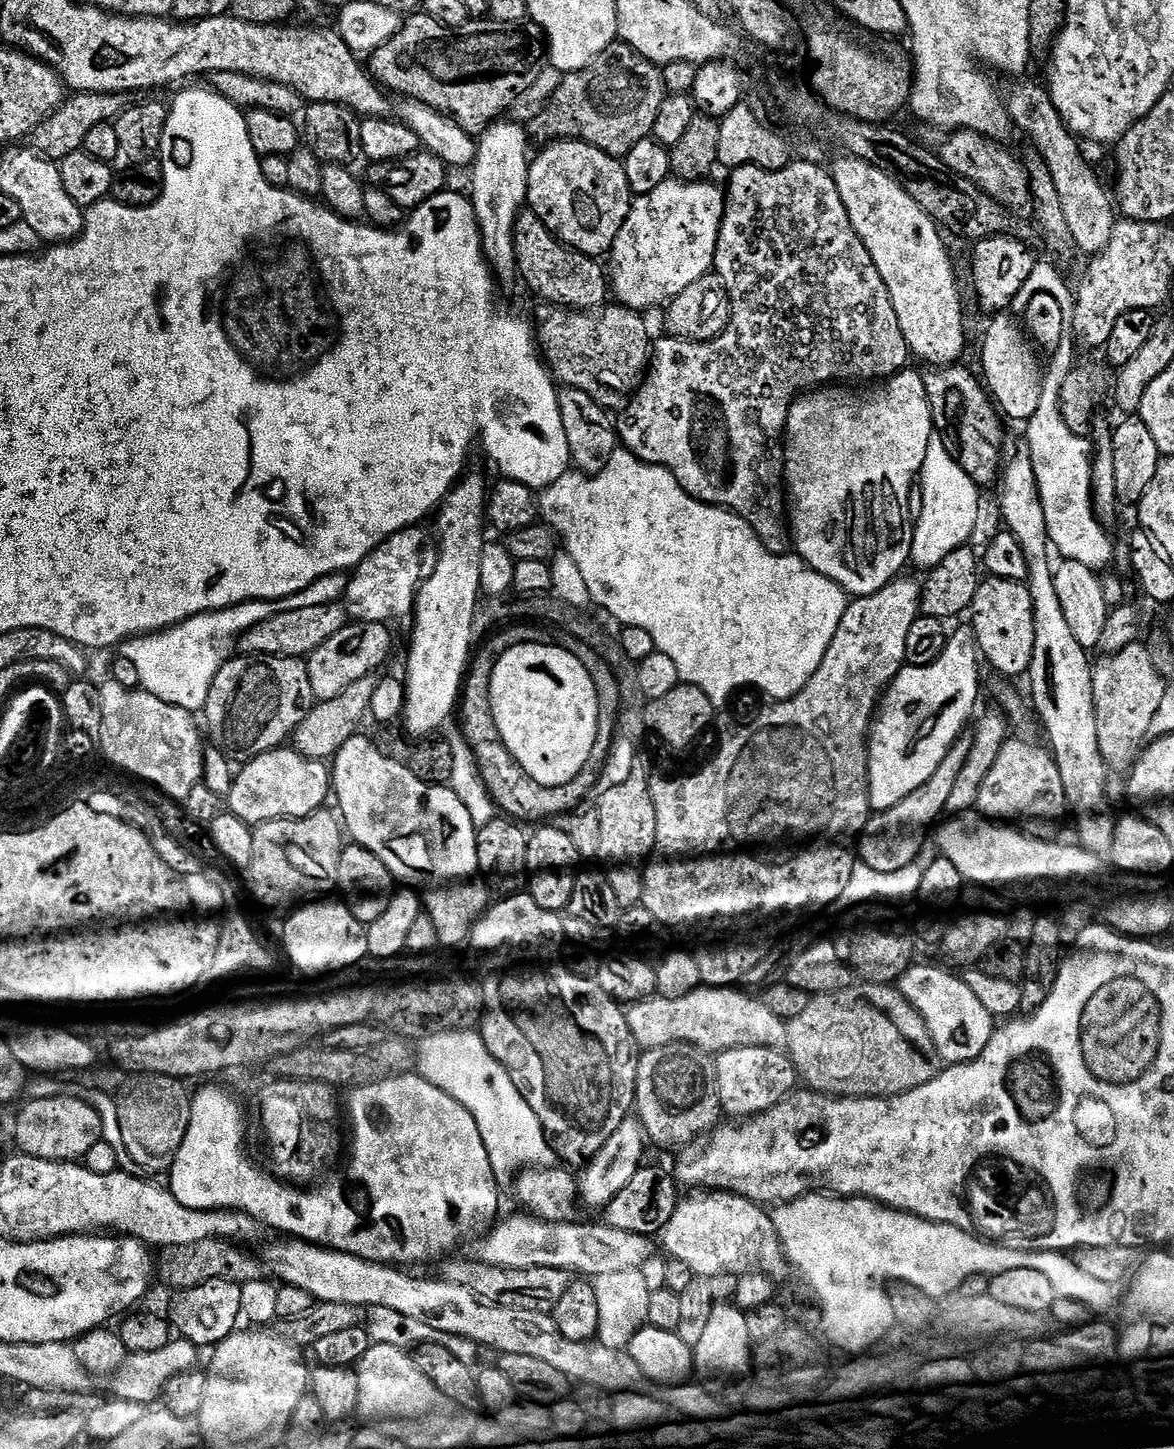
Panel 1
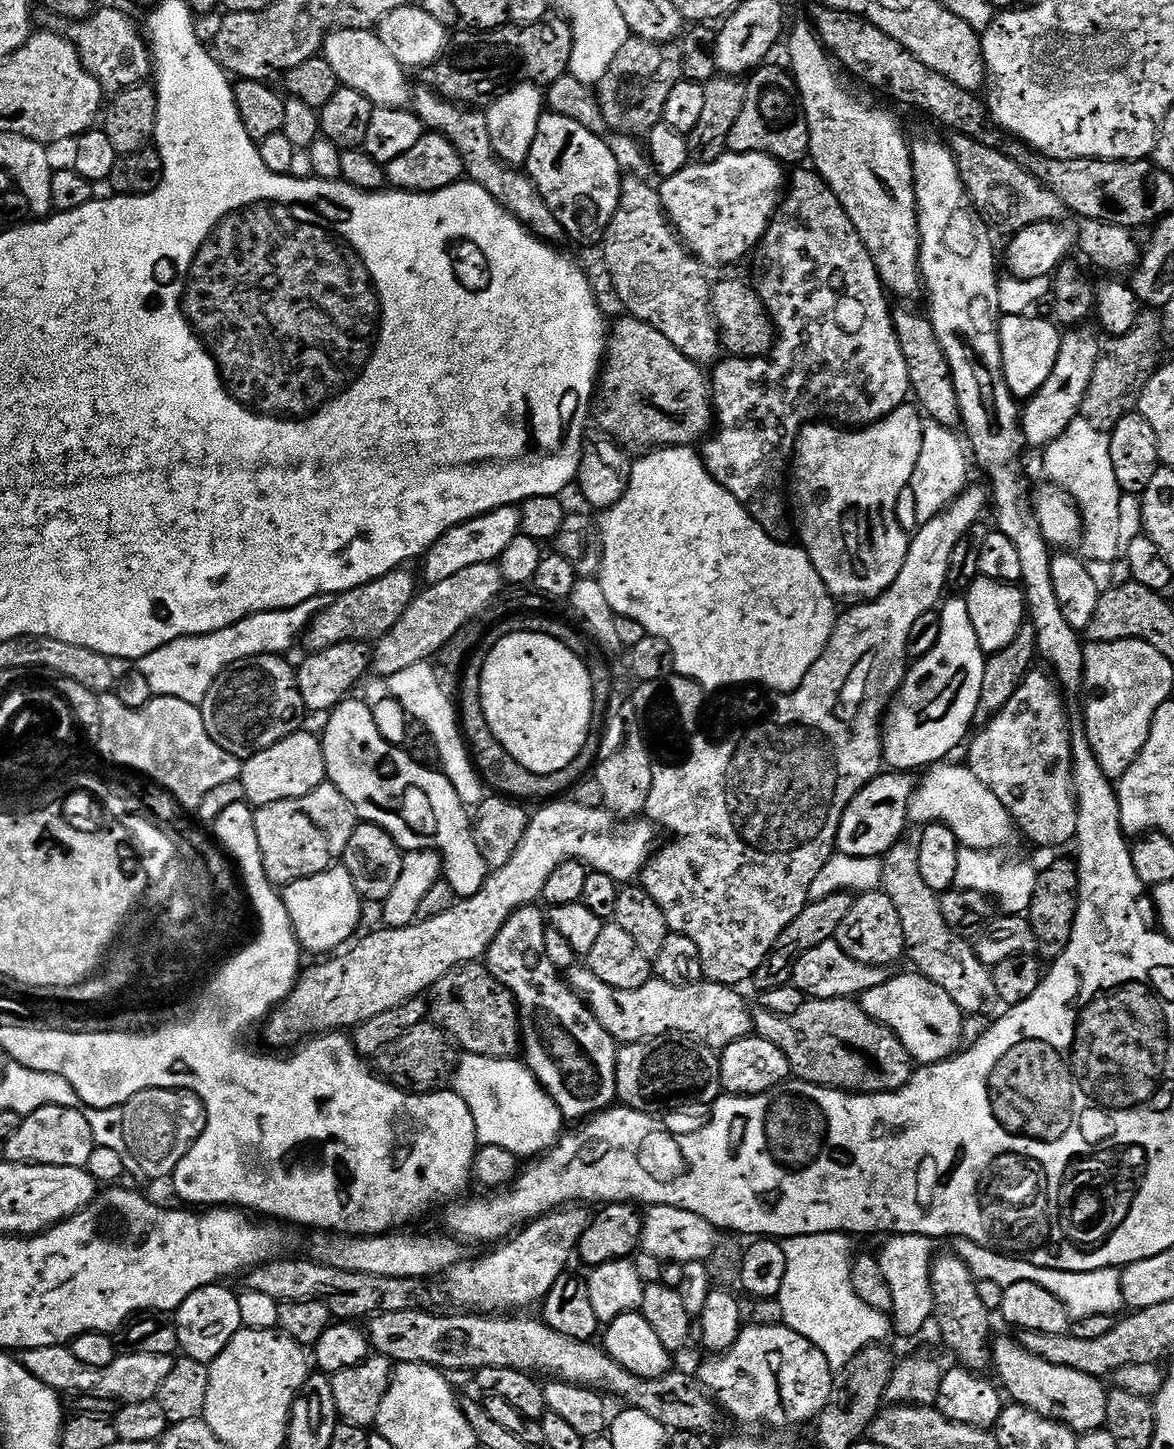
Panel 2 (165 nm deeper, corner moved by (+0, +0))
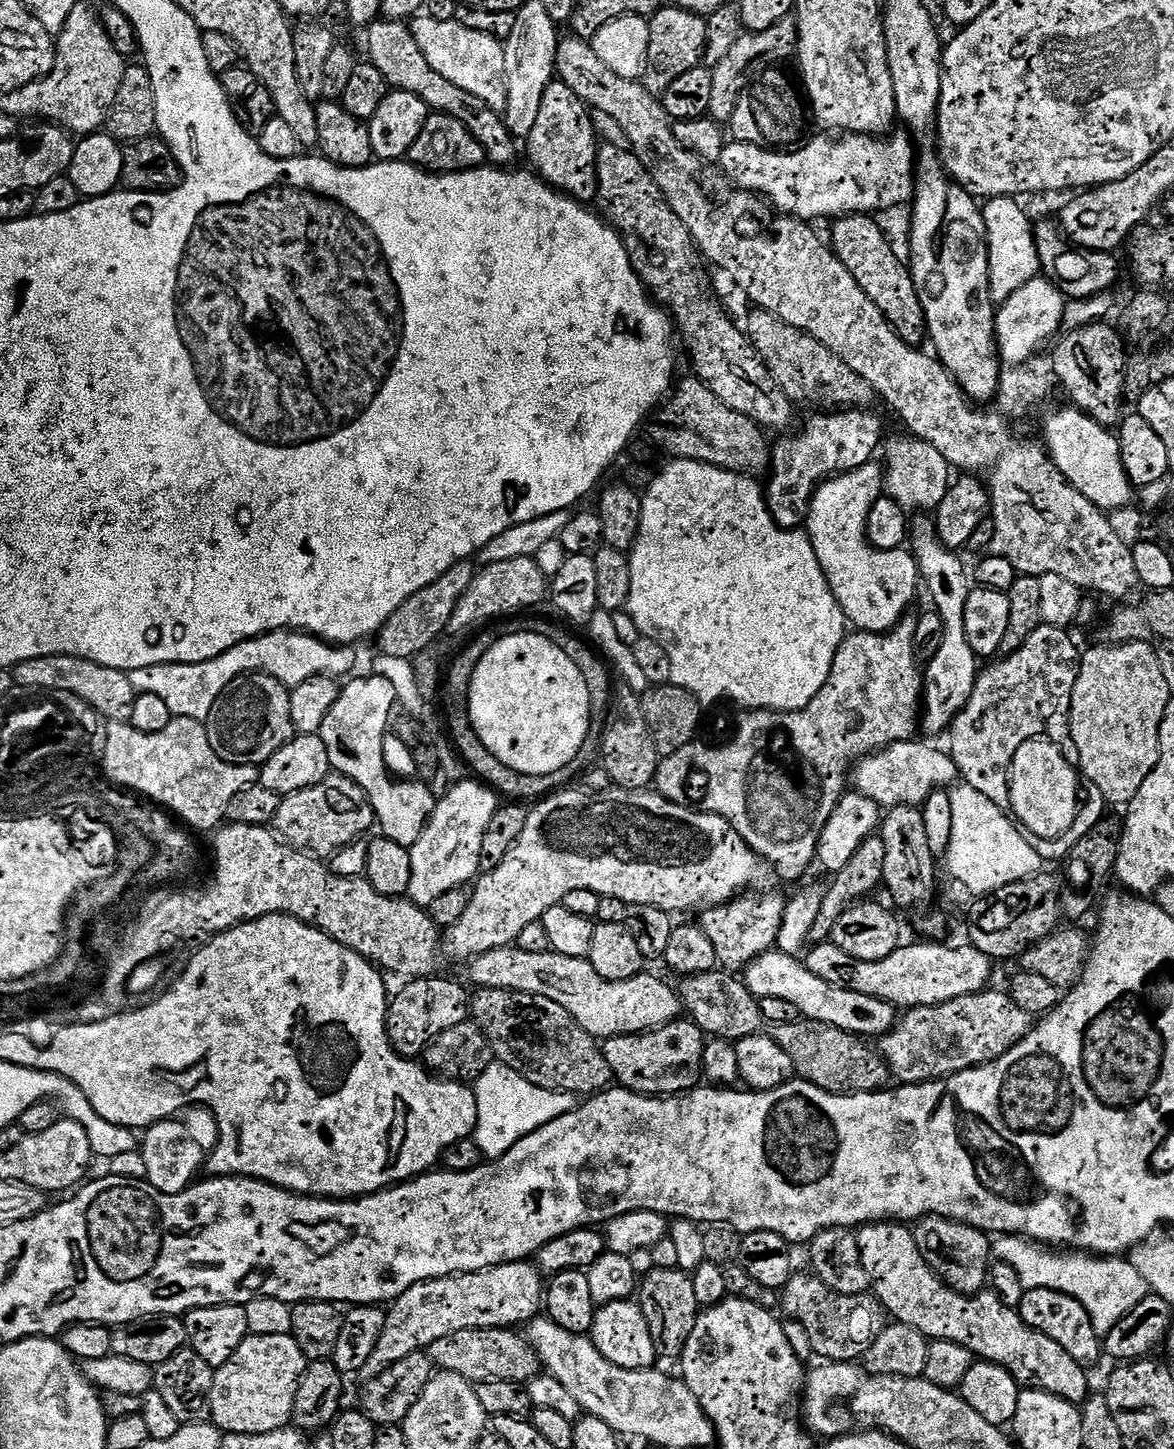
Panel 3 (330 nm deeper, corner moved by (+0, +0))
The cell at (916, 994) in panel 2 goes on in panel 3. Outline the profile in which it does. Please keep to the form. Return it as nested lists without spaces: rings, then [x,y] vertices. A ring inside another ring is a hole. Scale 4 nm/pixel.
[[[779,950],[763,952],[743,969],[742,979],[757,998],[782,998],[793,1006],[798,1006],[803,1019],[826,1022],[838,1030],[852,1032],[861,1038],[883,1036],[898,1019],[897,1009],[882,1002],[882,998],[870,998],[870,994],[854,994],[854,990],[830,986],[830,982],[822,982],[822,978],[810,974],[803,959],[788,956]]]

